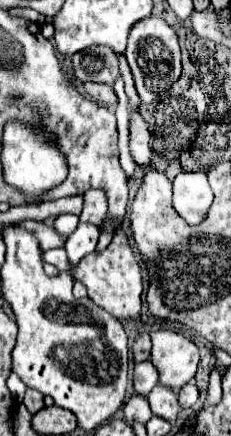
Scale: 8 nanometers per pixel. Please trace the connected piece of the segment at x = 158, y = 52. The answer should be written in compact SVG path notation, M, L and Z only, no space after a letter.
M157 16L145 18L143 22L137 22L133 26L125 58L133 72L135 88L143 104L149 104L161 94L165 94L181 76L181 50L179 50L177 34L163 18Z

